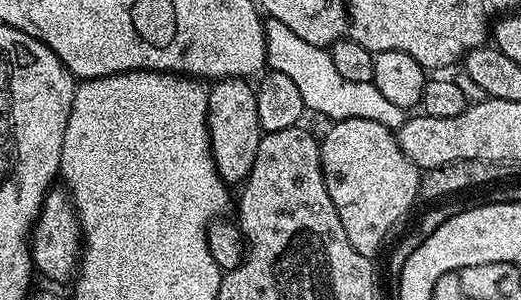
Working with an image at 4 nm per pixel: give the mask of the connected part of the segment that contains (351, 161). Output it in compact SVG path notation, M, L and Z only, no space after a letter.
M340 119L331 127L334 128L320 139L322 173L328 197L332 199L336 213L340 213L340 225L344 225L344 233L348 233L352 249L361 255L377 256L386 234L413 209L414 202L419 202L423 172L400 149L397 134L391 128L380 125L380 121Z

